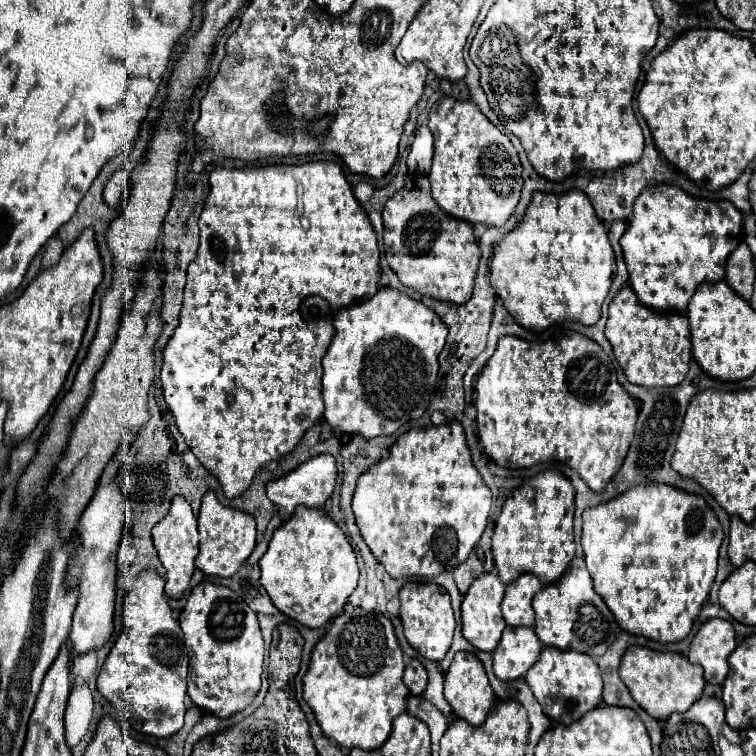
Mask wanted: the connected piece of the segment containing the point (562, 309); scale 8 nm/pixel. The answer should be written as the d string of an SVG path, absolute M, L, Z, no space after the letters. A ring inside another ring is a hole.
M568 190L566 194L534 192L522 222L494 248L490 260L490 286L496 290L496 296L502 298L514 320L528 330L540 332L560 320L578 320L592 326L600 318L600 306L608 294L614 268L616 262L606 228L602 220L594 216L594 208L590 208L590 200L586 200L582 190Z

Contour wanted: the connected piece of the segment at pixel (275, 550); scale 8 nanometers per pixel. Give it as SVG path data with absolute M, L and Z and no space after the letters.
M298 506L290 520L274 532L260 560L260 570L262 586L274 606L308 628L320 628L340 616L358 582L356 554L344 532L326 512L306 506Z

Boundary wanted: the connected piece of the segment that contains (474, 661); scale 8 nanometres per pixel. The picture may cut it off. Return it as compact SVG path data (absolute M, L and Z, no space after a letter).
M456 652L448 672L444 674L444 696L448 704L452 706L454 714L458 718L468 720L472 726L480 726L486 720L486 714L490 712L494 704L494 692L488 684L488 676L484 672L484 664L476 658L472 652Z

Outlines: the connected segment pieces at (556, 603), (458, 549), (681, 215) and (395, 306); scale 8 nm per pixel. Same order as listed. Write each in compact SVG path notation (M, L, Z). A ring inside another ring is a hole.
M568 568L554 584L544 586L532 600L536 612L536 636L544 646L558 650L576 650L590 656L602 656L616 640L620 626L614 614L604 604L602 596L594 590L592 578L586 568Z
M458 422L412 428L390 448L390 456L358 478L352 512L364 542L392 578L438 576L462 564L478 544L490 512L492 492L472 464Z
M658 184L654 188L646 188L642 196L634 202L634 216L628 220L628 228L620 238L620 246L624 250L624 262L630 274L630 286L636 292L638 300L654 310L666 312L686 312L686 306L696 292L696 288L704 282L720 282L724 280L726 256L740 244L742 236L742 212L728 200L706 200L694 198L686 194L678 186Z
M380 288L362 304L338 310L334 316L334 328L336 336L322 360L322 394L326 404L324 420L332 430L344 434L362 434L366 440L370 440L382 434L394 434L408 420L420 418L426 412L434 376L438 376L438 354L448 338L448 328L436 312L422 302L408 298L400 290Z

